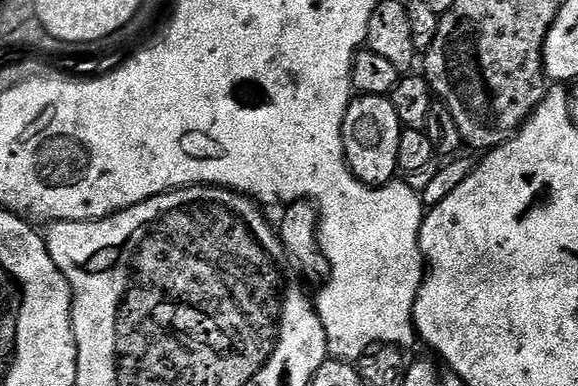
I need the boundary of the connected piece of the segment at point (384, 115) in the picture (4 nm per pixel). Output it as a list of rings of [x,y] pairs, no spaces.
[[[359,95],[347,106],[343,122],[343,148],[347,167],[365,185],[383,187],[396,178],[397,145],[401,141],[404,125],[397,117],[390,98],[385,95]]]

